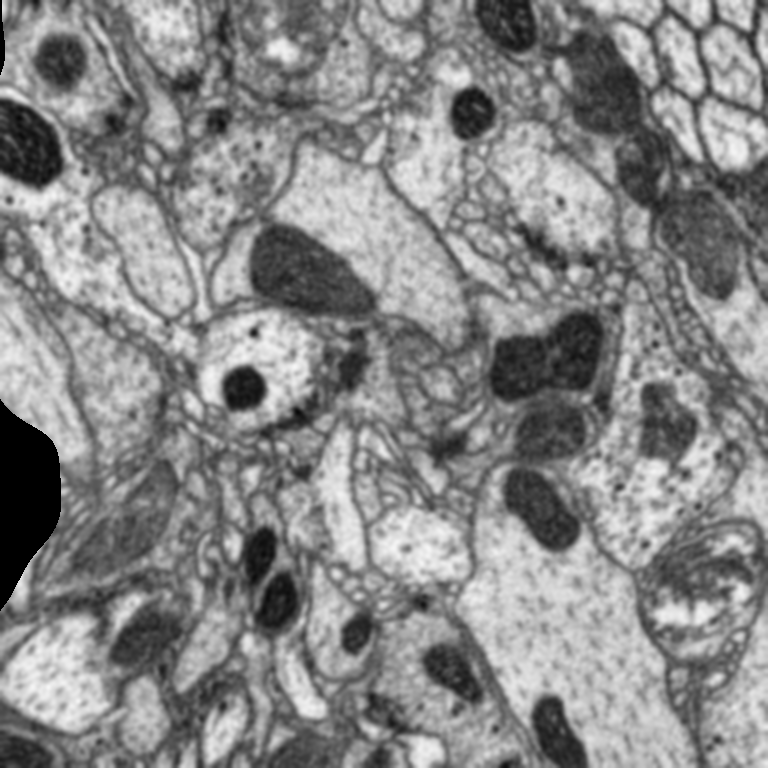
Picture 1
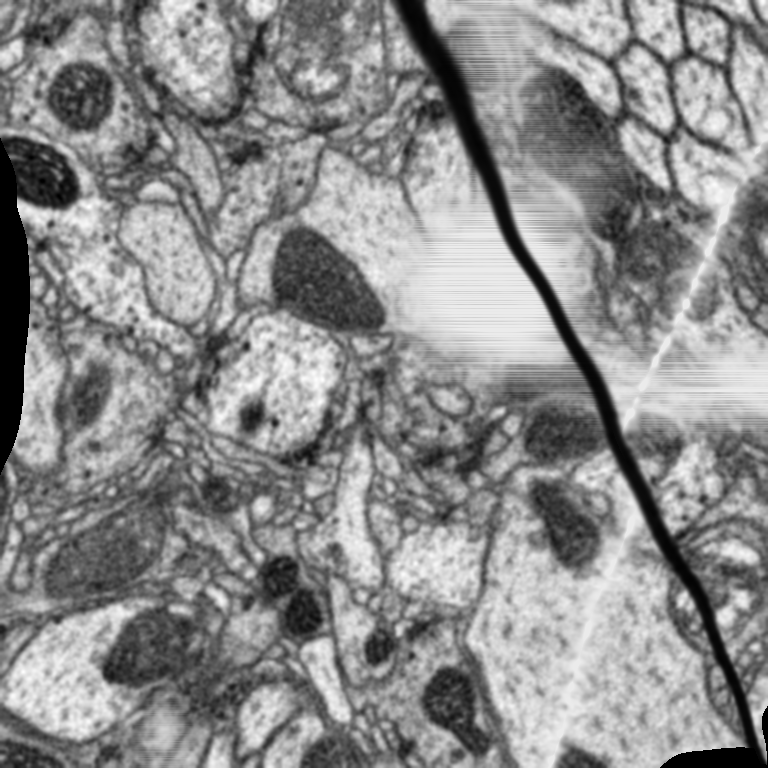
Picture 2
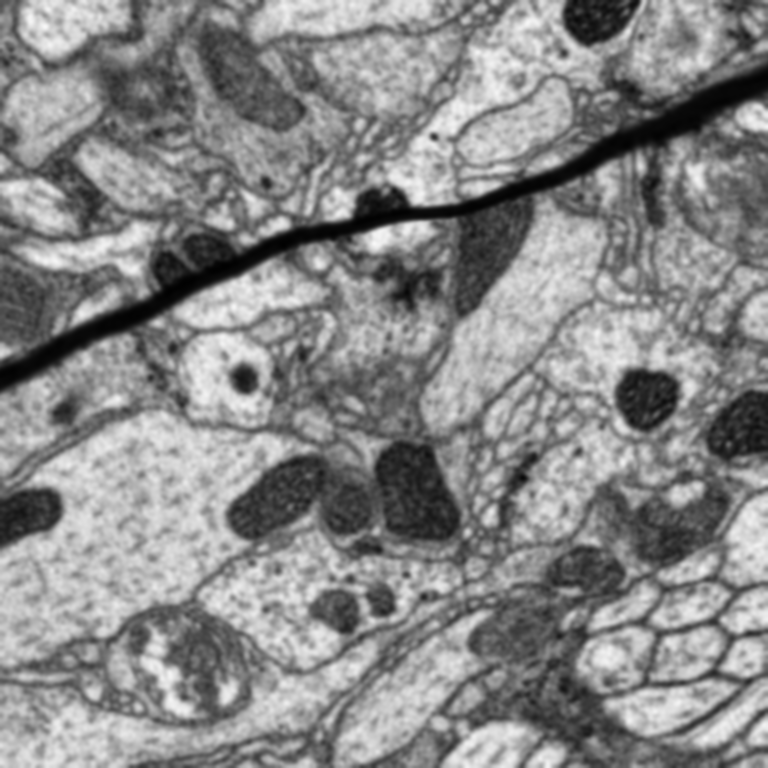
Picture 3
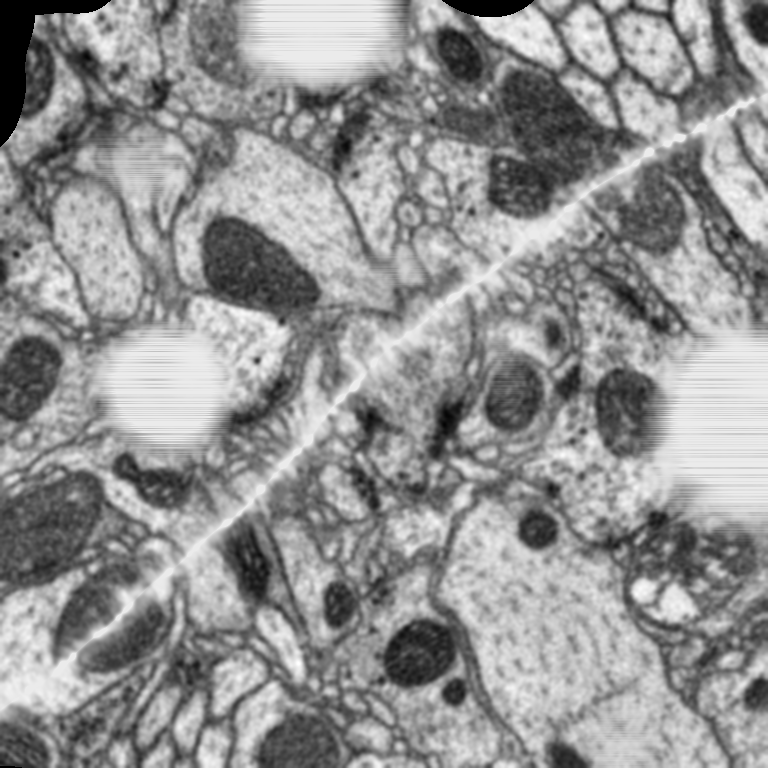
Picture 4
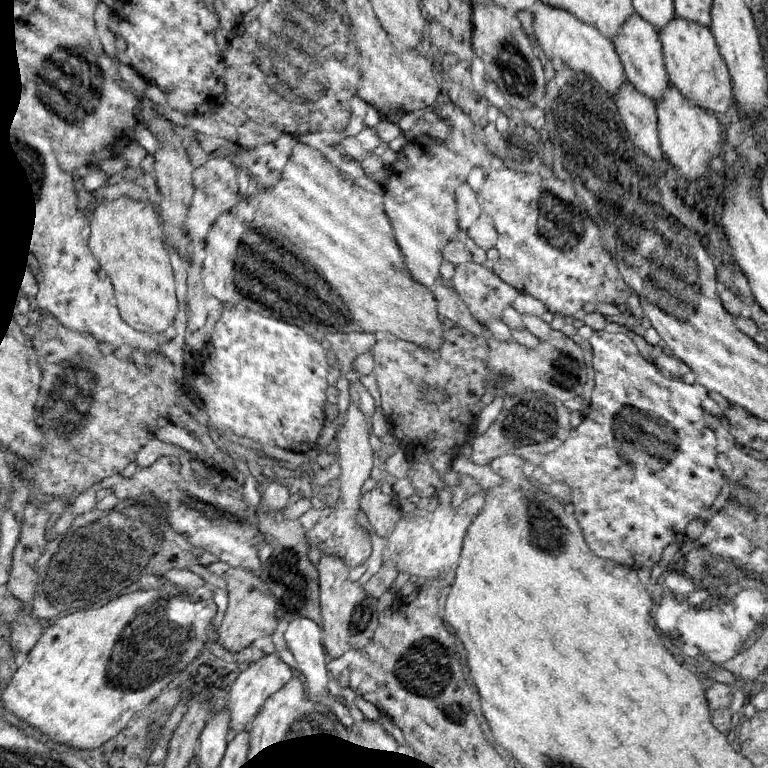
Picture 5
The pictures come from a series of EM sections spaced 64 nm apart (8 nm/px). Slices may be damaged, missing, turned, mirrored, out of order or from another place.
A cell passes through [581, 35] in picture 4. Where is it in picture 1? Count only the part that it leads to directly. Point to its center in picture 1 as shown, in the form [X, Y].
[678, 50]

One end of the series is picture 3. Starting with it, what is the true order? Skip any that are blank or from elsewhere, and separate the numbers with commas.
3, 1, 2, 5, 4

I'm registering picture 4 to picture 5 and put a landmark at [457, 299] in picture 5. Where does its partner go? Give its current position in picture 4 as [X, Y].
[417, 266]

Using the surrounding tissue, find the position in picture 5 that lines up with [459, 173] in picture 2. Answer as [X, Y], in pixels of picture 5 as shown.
[443, 202]

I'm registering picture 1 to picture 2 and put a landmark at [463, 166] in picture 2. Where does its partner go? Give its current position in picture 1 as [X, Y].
[450, 153]

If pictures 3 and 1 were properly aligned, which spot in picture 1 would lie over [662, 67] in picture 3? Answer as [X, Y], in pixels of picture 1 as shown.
[92, 85]

